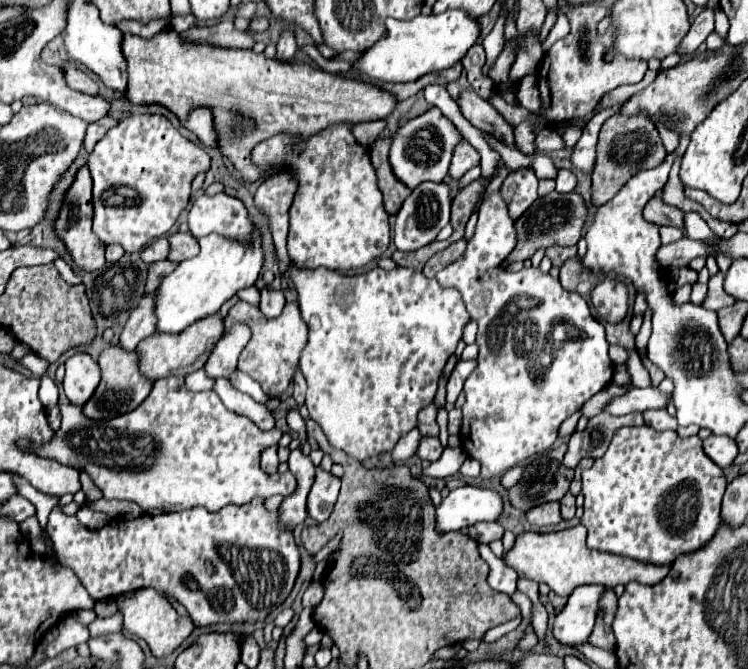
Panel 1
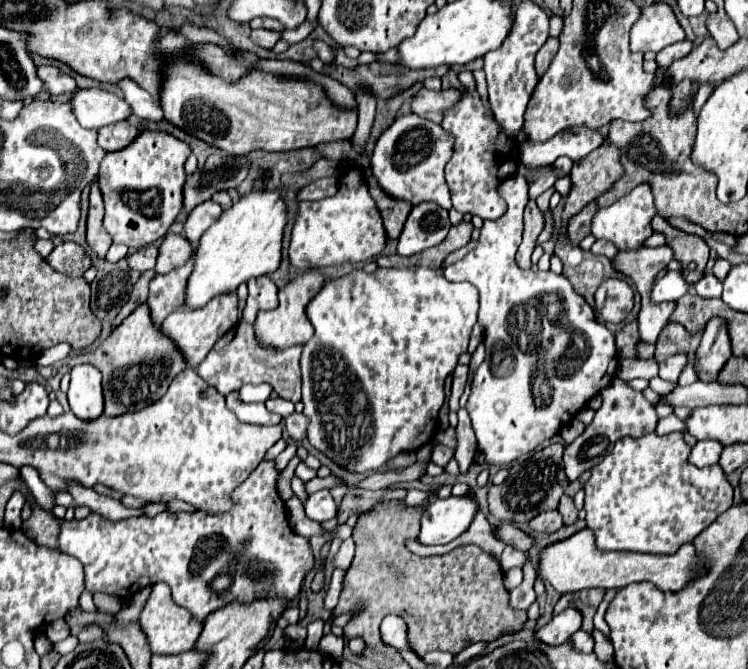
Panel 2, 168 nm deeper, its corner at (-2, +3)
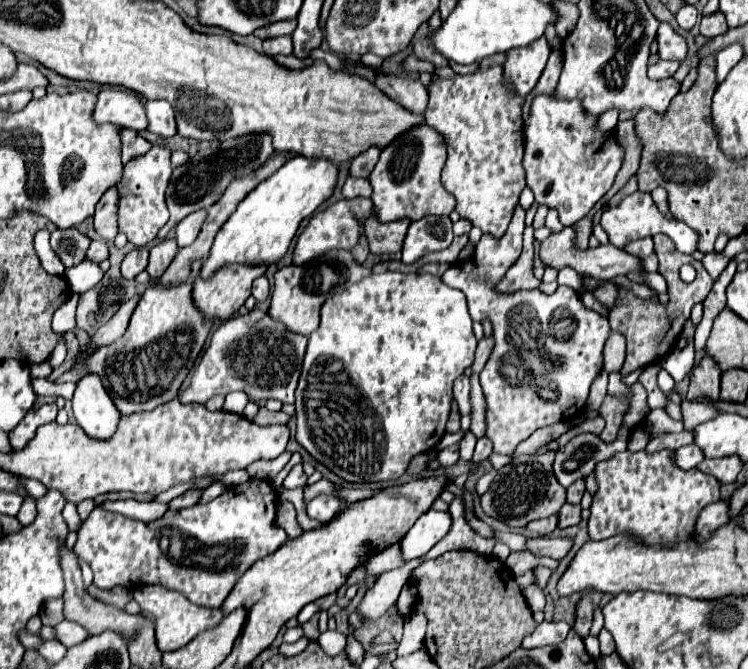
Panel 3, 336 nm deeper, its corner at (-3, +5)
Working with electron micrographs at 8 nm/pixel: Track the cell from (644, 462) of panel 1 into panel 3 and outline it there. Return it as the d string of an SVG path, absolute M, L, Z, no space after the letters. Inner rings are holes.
M673 449L663 451L623 451L613 455L607 461L601 461L595 467L595 479L597 479L597 493L593 495L593 503L589 507L589 537L609 539L619 533L627 533L633 539L639 539L645 545L657 545L657 547L673 547L673 543L681 543L681 539L693 539L695 537L695 523L701 509L709 503L721 501L721 483L713 479L713 475L705 475L699 469L683 471L673 463Z

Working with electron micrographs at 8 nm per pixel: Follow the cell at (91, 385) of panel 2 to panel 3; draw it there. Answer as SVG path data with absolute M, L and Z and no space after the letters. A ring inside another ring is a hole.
M87 373L81 377L71 403L75 419L87 435L95 439L109 439L115 433L121 415L109 393L103 389L99 375Z

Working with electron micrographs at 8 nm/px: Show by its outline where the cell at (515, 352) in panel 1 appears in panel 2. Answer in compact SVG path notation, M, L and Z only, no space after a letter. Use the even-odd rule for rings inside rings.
M516 175L504 181L500 195L508 203L504 217L484 221L478 245L464 259L444 269L448 281L468 281L480 291L478 323L484 327L486 359L474 373L466 409L476 431L478 447L486 453L486 463L492 465L512 463L520 455L534 451L542 441L554 437L562 425L574 419L574 415L616 377L618 365L612 331L596 321L592 307L572 289L564 275L552 271L522 271L516 265L515 255L522 241L522 211L528 203L528 183L524 177Z

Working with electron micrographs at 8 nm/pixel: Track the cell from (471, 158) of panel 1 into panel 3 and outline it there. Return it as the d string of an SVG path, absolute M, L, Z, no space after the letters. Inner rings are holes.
M501 65L481 69L471 75L437 79L429 89L425 123L439 131L447 143L447 163L443 167L443 187L457 199L455 211L481 227L483 233L501 237L525 187L523 159L523 99L511 95L501 83Z

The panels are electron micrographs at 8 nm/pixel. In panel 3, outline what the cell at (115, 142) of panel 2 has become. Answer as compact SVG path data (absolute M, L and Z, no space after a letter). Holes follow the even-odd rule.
M121 129L121 145L123 145L123 163L127 163L129 159L137 157L137 155L143 155L151 149L151 143L147 139L143 139L137 131L133 129Z

